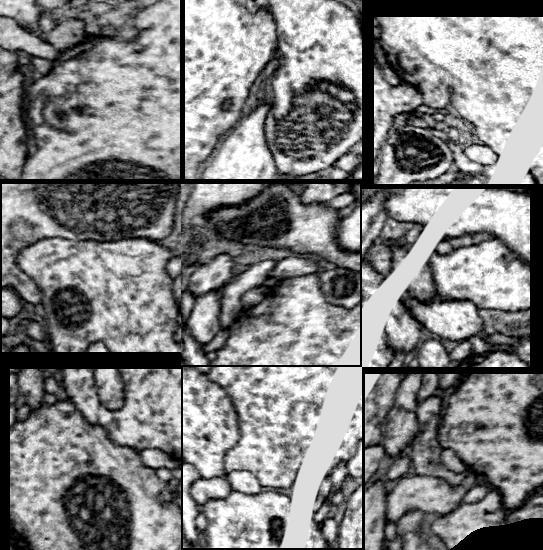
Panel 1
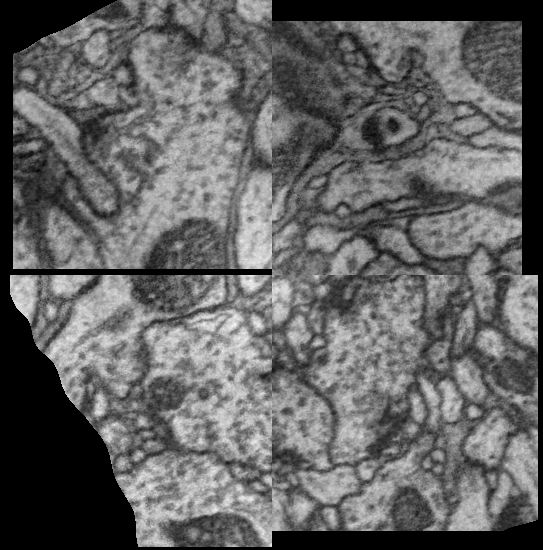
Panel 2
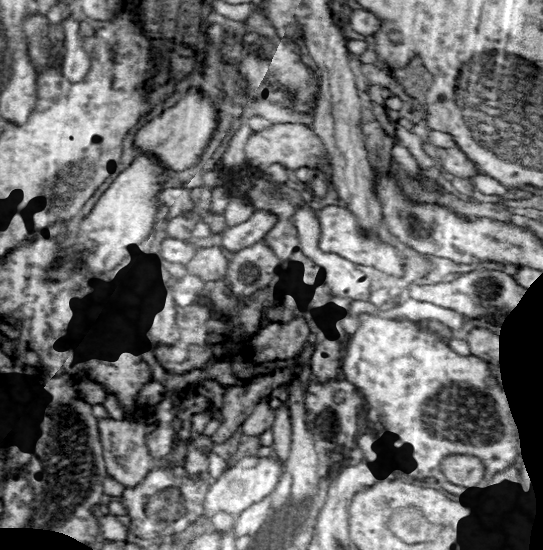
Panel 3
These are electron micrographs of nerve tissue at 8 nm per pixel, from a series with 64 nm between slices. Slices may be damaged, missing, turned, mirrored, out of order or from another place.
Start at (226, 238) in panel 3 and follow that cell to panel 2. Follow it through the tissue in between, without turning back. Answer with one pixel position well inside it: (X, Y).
(352, 256)

